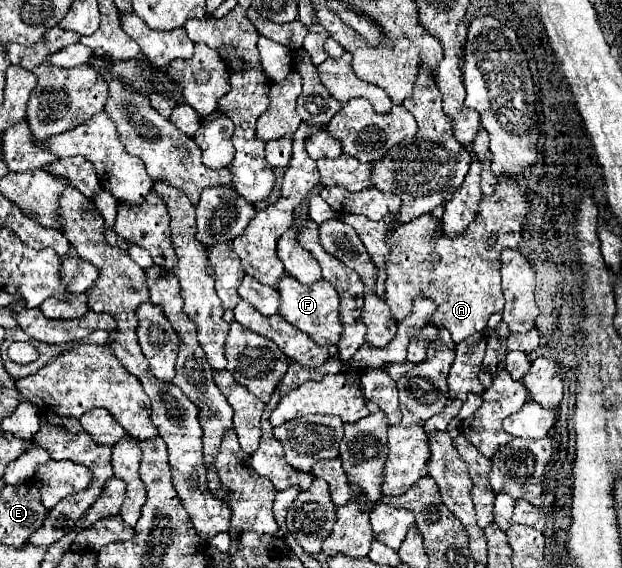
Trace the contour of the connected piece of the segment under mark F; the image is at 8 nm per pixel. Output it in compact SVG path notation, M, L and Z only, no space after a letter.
M284 275L280 279L278 291L280 291L280 315L288 323L292 323L302 333L308 333L318 345L338 343L342 335L342 325L338 319L338 297L336 297L336 289L328 285L328 281L320 279L318 283L312 283L312 285L300 285L294 277Z

